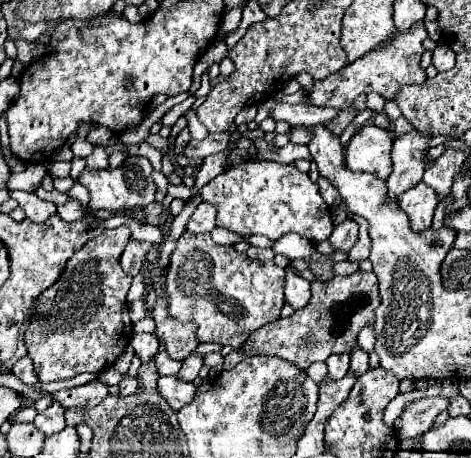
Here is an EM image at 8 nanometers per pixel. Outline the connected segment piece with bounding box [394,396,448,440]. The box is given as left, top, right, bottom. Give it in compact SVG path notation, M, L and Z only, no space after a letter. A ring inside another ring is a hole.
M440 396L436 398L420 398L404 408L404 412L396 418L394 430L400 440L404 438L414 438L430 430L434 418L444 412L448 402Z

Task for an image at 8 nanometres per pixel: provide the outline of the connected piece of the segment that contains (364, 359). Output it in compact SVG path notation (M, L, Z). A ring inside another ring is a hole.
M358 346L352 350L350 354L352 362L350 362L350 370L368 370L368 354L364 350L360 350Z

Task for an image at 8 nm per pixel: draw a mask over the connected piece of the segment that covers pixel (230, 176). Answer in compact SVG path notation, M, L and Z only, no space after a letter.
M246 160L238 166L230 166L202 186L200 198L216 208L216 226L238 234L262 234L270 240L278 240L286 232L296 232L314 244L328 240L332 234L330 208L322 200L318 186L308 174L298 172L290 164Z

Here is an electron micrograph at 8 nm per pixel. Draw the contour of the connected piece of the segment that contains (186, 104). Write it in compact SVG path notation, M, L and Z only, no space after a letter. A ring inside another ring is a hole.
M190 96L190 98L188 98L188 100L184 100L182 104L172 106L172 108L162 116L162 120L160 120L160 122L162 122L162 124L168 124L168 126L172 126L172 124L174 124L174 122L176 122L176 120L186 112L186 110L190 110L190 108L192 108L194 100L196 100L196 98L194 98L194 96Z

